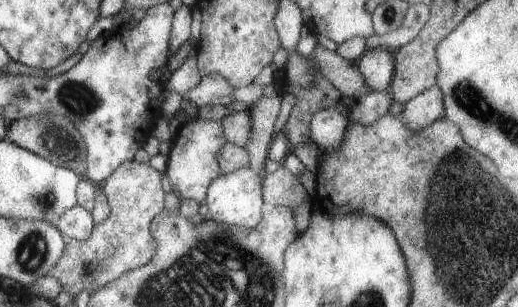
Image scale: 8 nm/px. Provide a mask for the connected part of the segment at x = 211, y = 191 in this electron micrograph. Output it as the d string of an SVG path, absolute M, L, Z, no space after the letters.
M237 169L229 175L219 175L209 187L207 187L207 199L205 199L205 207L207 207L207 219L215 221L219 225L227 225L227 227L243 227L243 229L255 229L261 221L261 205L263 201L263 193L261 193L261 185L263 179L247 169Z

